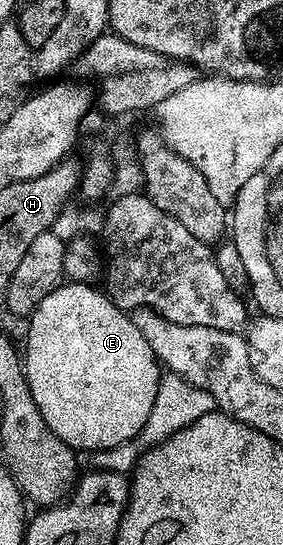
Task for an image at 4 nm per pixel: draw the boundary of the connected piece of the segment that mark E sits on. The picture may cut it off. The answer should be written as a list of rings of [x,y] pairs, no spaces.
[[[65,282],[39,302],[27,323],[29,337],[25,348],[23,344],[25,377],[39,414],[43,414],[43,422],[51,426],[53,433],[68,448],[87,454],[135,439],[151,413],[163,368],[151,346],[147,346],[147,338],[139,334],[132,315],[112,304],[104,291],[92,283]]]

